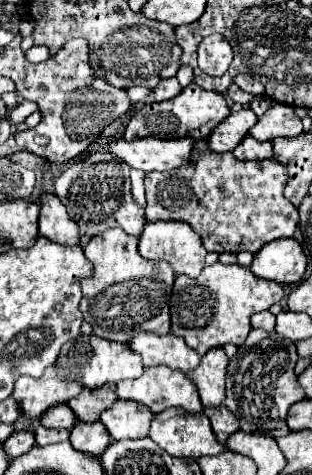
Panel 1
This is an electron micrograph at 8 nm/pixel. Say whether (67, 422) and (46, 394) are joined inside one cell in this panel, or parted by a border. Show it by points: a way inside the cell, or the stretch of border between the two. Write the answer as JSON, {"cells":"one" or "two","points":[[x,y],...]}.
{"cells":"two","points":[[38,421],[41,418],[41,415],[45,414],[45,411],[48,411],[51,407],[56,407],[60,404],[67,404]]}

